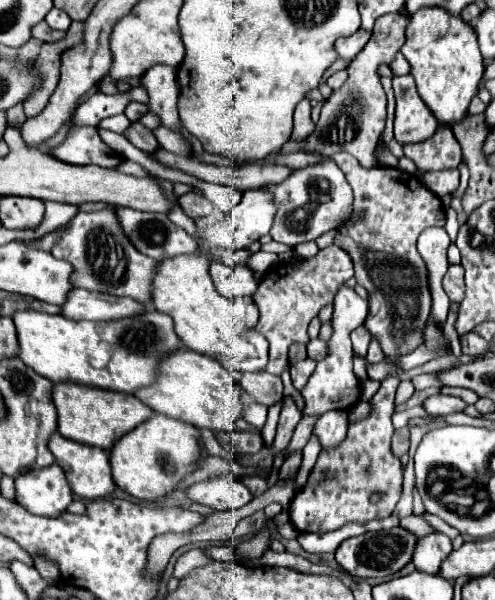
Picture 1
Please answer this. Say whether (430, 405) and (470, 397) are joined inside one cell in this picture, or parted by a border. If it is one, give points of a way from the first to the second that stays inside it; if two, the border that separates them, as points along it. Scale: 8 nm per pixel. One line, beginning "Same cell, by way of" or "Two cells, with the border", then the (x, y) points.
Two cells, with the border (439, 393), (442, 393), (443, 395), (454, 395), (460, 397), (462, 398), (462, 400), (464, 400), (464, 402), (467, 402), (469, 405)

